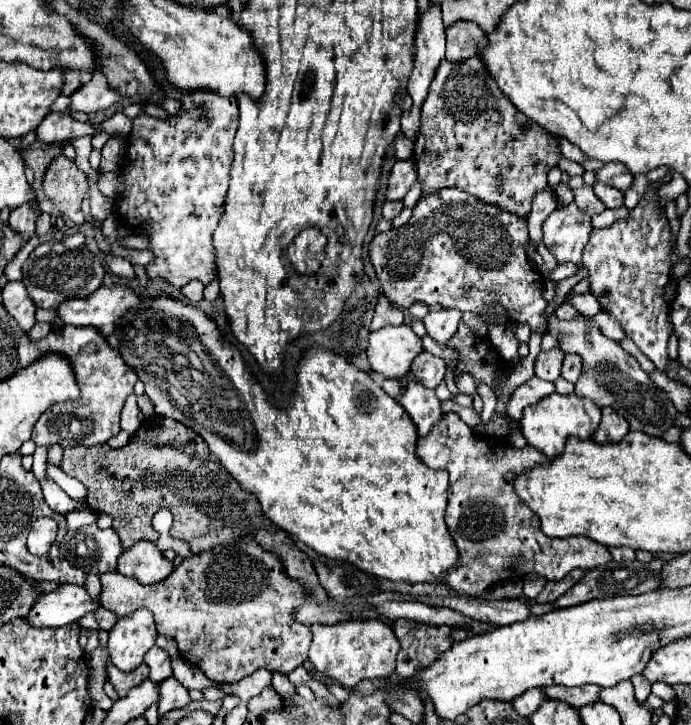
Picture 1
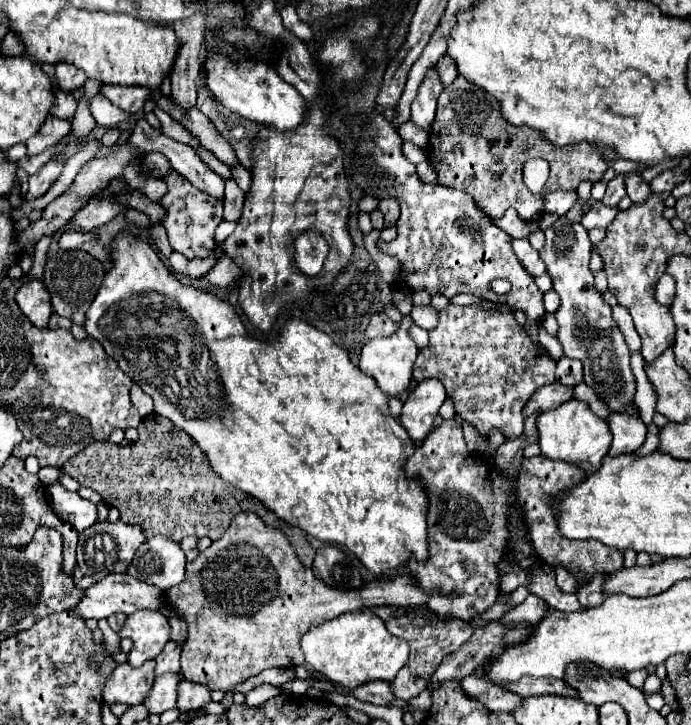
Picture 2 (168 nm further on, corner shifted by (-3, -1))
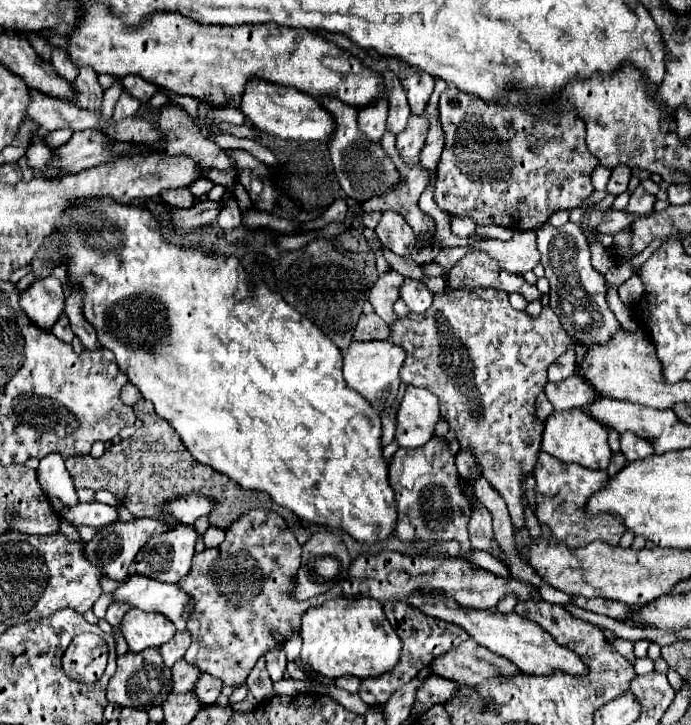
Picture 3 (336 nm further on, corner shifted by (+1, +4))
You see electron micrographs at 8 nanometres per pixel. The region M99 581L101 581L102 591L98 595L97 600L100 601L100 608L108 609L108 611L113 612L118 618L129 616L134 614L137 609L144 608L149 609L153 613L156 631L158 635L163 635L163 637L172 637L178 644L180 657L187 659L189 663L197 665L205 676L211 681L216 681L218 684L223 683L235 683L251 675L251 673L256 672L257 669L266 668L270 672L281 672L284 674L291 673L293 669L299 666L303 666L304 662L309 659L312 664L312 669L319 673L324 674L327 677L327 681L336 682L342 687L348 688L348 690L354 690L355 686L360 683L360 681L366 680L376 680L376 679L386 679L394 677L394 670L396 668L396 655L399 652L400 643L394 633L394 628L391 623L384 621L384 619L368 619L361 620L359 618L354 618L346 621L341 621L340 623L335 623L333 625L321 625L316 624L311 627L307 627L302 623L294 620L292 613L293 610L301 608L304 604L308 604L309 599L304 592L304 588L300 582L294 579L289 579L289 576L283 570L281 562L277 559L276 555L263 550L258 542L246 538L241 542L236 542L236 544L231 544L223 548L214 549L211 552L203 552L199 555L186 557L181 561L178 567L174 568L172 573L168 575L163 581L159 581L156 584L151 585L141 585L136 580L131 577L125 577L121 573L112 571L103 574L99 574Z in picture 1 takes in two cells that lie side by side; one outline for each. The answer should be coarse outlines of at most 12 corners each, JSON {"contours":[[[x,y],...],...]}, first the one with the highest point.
{"contours":[[[249,538],[141,585],[99,574],[100,608],[149,609],[219,685],[308,659],[308,604]],[[384,619],[310,627],[312,669],[348,690],[394,677]]]}

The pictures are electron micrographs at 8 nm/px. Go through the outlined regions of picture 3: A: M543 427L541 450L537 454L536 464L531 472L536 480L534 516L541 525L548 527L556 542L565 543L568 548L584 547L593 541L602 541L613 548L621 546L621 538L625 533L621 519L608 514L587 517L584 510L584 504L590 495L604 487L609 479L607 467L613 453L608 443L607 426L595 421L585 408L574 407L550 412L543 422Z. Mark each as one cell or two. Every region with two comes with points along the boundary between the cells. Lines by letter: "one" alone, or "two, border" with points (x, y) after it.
A: two, border (541, 450), (552, 454), (564, 462), (581, 464), (587, 468), (606, 470)

